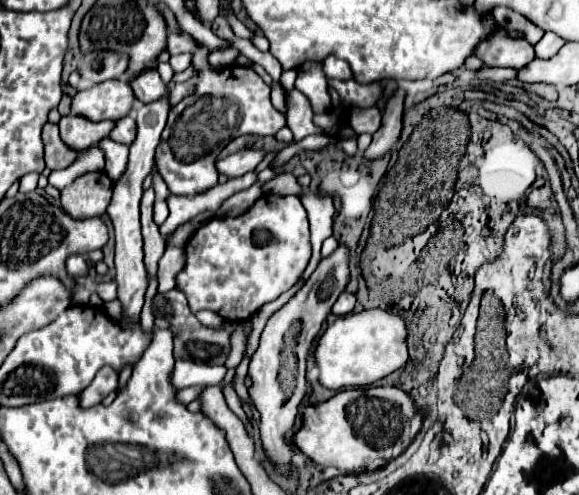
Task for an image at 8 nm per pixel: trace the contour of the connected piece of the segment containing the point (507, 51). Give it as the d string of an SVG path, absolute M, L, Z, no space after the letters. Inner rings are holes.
M501 27L491 37L483 39L483 43L477 43L475 55L481 57L481 61L487 67L513 67L513 69L531 63L531 59L535 57L533 45L527 39L509 37L507 31L503 31Z

